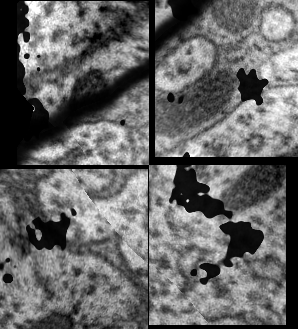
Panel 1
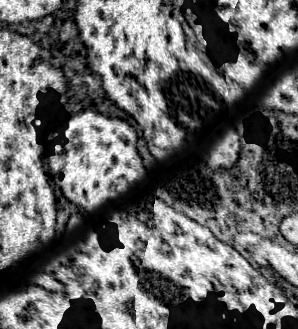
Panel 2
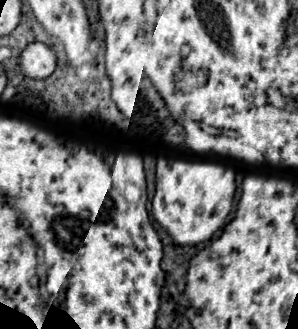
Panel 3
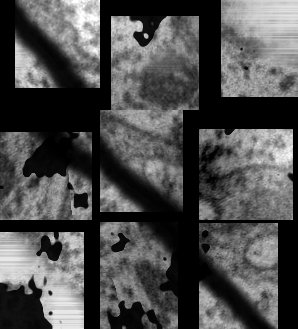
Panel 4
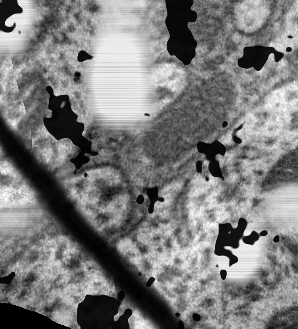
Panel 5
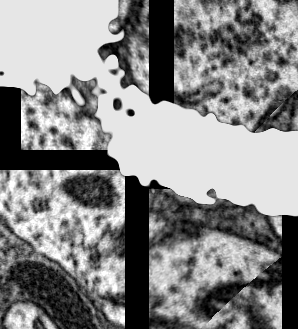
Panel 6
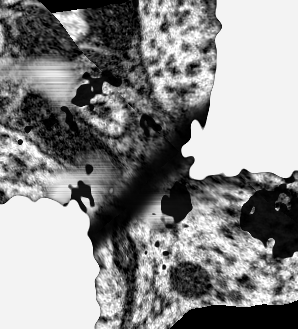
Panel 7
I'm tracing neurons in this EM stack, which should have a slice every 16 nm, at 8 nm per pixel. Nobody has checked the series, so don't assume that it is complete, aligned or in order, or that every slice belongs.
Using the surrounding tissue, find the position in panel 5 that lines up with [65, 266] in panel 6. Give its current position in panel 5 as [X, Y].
[225, 135]

